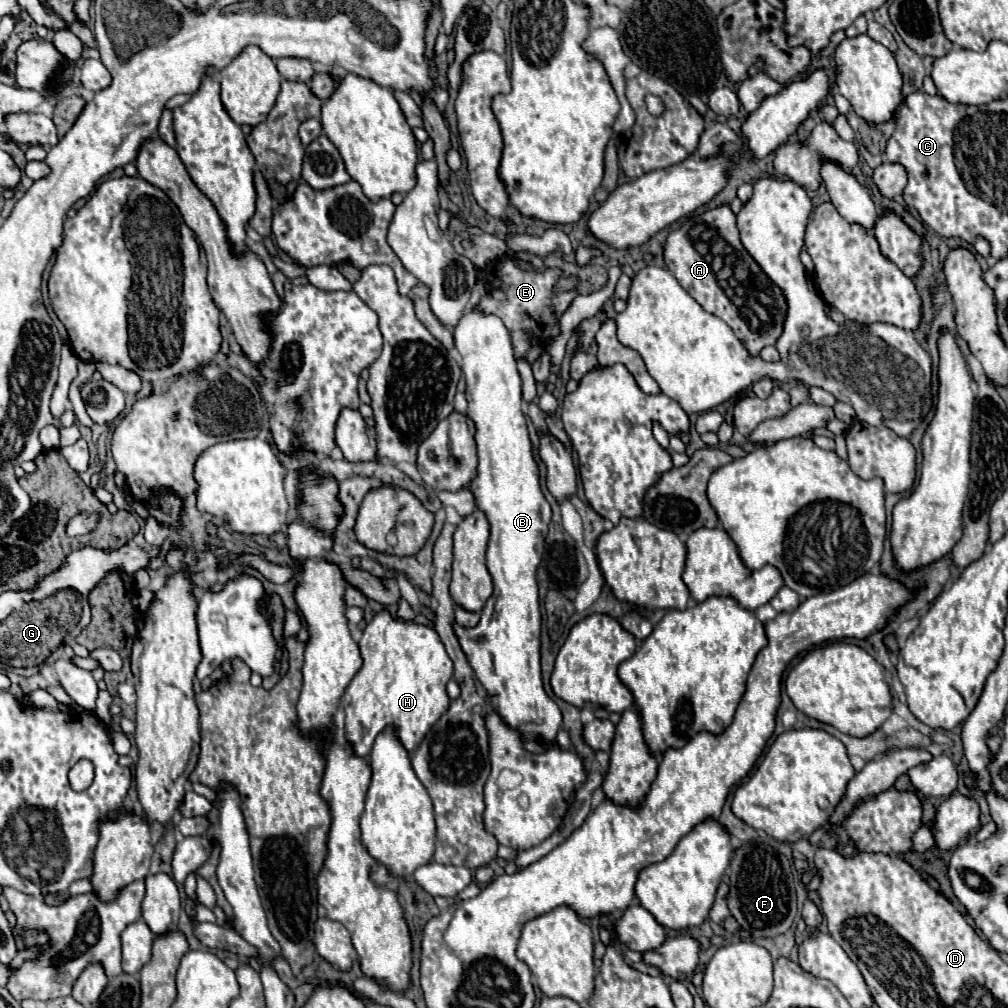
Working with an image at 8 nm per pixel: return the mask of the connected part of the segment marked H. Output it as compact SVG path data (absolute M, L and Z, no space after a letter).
M380 612L364 628L358 642L362 668L356 672L342 696L346 712L344 738L352 746L352 754L366 758L380 732L392 728L408 754L420 746L430 728L448 710L446 684L452 678L454 666L436 630L416 622L402 622Z

